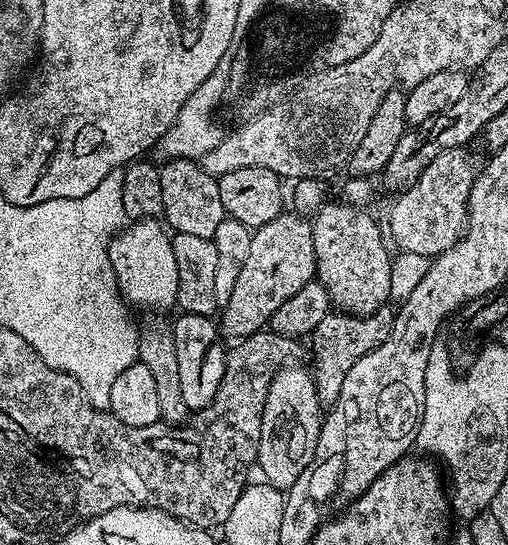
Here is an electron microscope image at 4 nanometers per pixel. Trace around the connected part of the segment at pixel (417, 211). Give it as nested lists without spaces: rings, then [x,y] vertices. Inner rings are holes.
[[[462,148],[440,152],[440,156],[420,172],[417,180],[395,197],[398,199],[390,210],[388,234],[404,253],[433,260],[463,237],[466,209],[476,177],[476,166],[474,168],[473,160],[466,153]]]

